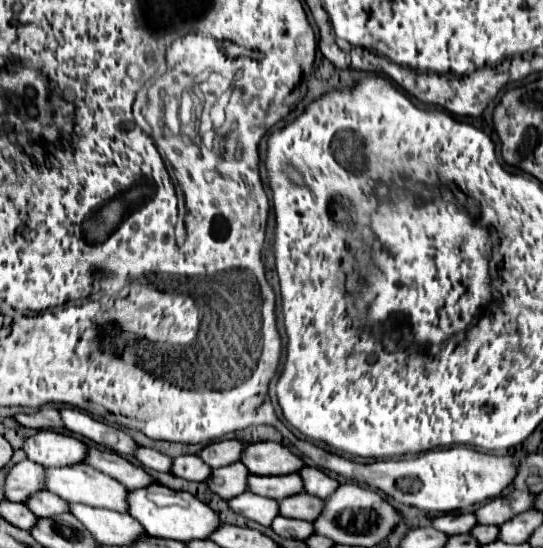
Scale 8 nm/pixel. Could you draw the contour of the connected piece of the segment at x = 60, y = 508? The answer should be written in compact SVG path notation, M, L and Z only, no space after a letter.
M49 490L37 492L27 500L27 506L31 508L31 512L35 512L39 518L51 518L51 516L59 516L69 512L69 502L61 500L59 496L55 496Z

